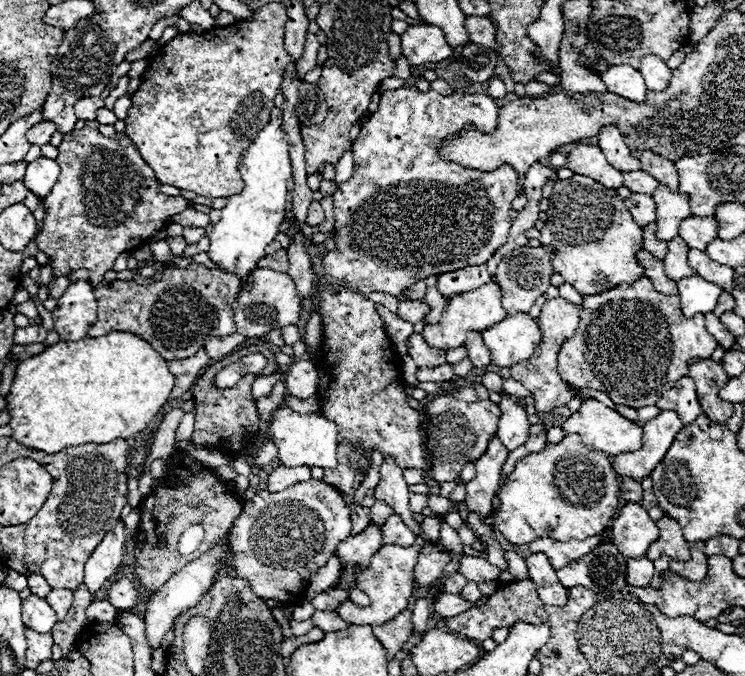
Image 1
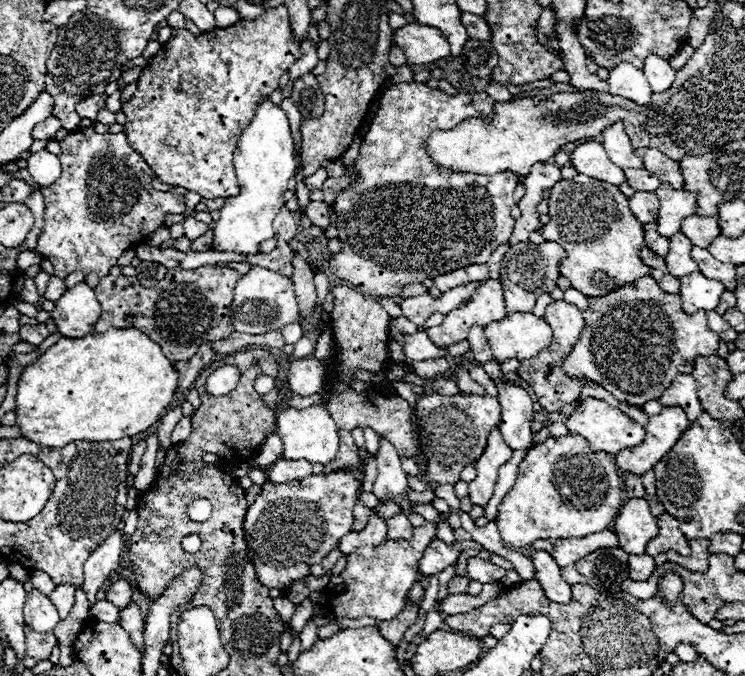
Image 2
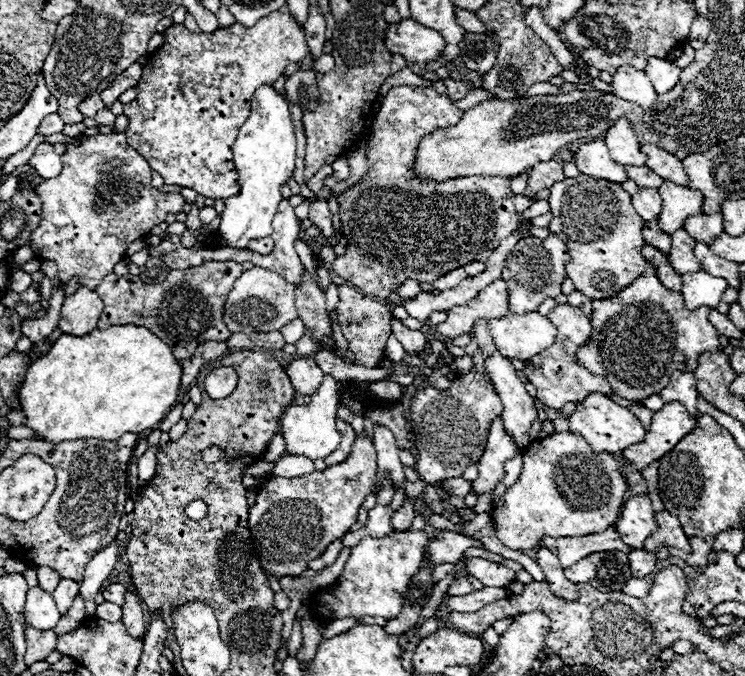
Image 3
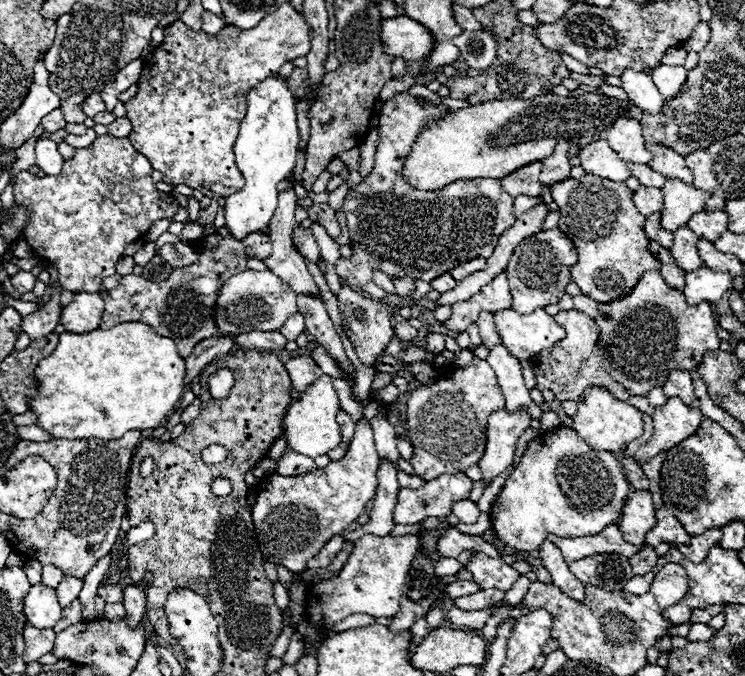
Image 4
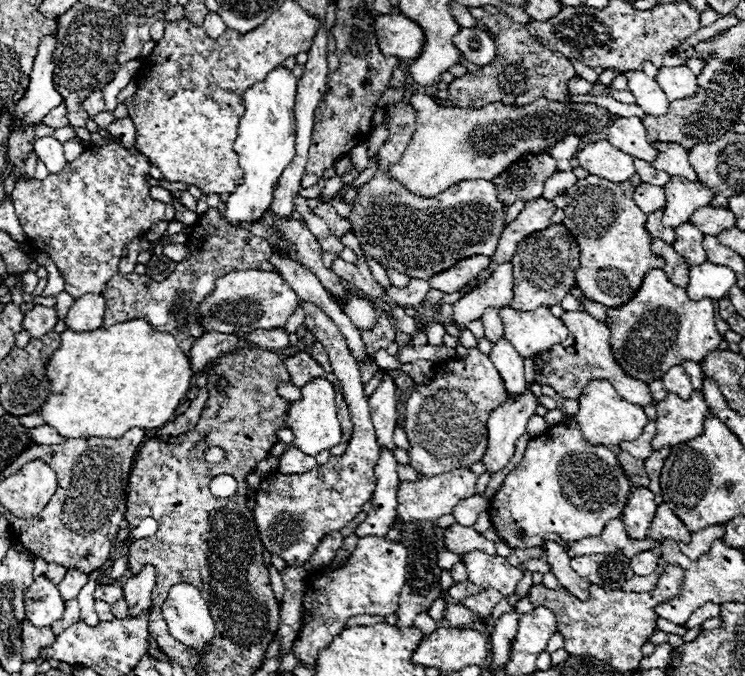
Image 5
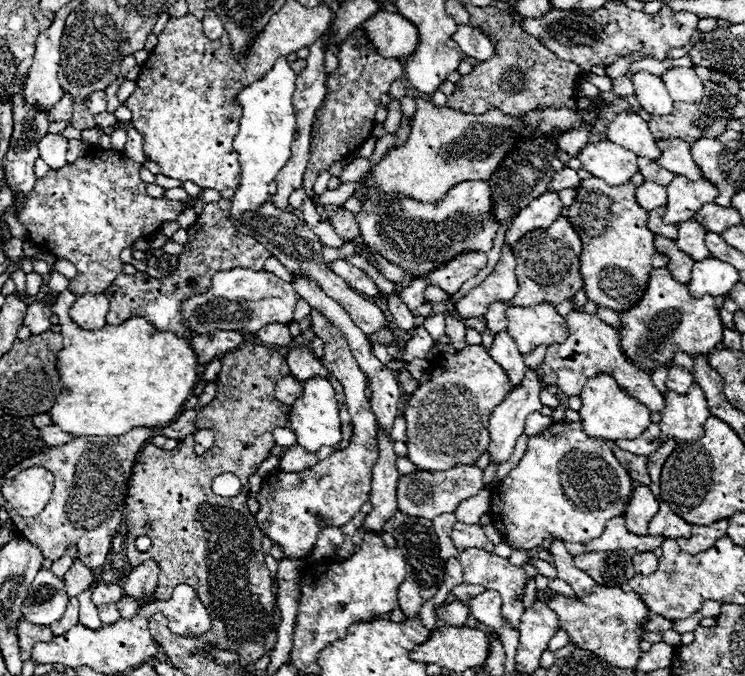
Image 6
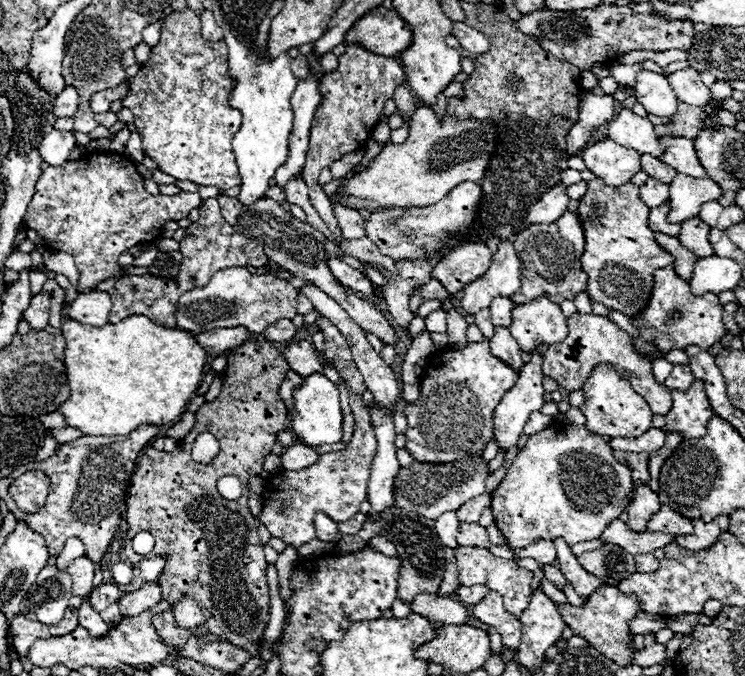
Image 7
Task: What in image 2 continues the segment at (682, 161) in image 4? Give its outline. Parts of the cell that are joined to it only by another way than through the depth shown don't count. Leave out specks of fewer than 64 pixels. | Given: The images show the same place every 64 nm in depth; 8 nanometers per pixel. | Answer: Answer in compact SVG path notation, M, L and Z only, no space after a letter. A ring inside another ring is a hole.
M638 148L638 156L644 160L644 168L654 172L662 182L668 182L672 188L682 188L684 186L684 176L680 170L680 164L672 160L670 156L662 154L656 148Z

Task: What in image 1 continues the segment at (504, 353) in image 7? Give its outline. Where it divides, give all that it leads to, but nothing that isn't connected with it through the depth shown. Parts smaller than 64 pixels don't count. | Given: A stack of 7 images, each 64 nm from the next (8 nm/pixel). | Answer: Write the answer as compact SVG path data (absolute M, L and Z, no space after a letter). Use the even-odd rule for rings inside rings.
M502 394L500 400L500 424L498 424L498 438L506 444L506 448L514 450L522 446L530 438L530 424L526 406L522 406L522 398Z

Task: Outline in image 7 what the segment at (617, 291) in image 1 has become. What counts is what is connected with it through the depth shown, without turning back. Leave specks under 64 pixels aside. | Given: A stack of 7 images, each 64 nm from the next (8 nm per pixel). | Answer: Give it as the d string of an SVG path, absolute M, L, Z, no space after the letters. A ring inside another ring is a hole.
M666 266L654 272L654 292L652 292L650 304L640 316L632 318L634 326L640 328L640 338L636 338L634 344L638 344L638 352L646 352L646 356L650 358L662 358L662 356L656 356L652 348L646 348L646 342L654 342L660 352L686 348L690 344L702 350L708 350L710 346L718 344L720 338L726 334L722 312L724 308L716 294L706 292L702 296L694 296L690 290L690 284L682 280L672 266Z

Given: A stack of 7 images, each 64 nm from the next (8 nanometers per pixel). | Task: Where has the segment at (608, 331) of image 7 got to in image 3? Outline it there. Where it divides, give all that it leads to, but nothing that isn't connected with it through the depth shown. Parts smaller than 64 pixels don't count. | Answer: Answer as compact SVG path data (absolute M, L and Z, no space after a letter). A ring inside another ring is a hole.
M558 304L550 314L548 314L548 320L558 326L558 340L546 348L544 352L540 352L538 356L530 358L526 362L526 378L536 386L536 396L538 400L548 406L548 408L562 408L566 402L582 402L586 398L586 394L590 392L602 392L606 396L614 394L612 386L606 382L604 376L596 376L592 372L588 372L584 366L580 366L576 362L576 352L580 346L584 346L588 340L590 340L590 334L592 334L592 324L590 324L590 318L574 308L574 306L564 306L564 304Z

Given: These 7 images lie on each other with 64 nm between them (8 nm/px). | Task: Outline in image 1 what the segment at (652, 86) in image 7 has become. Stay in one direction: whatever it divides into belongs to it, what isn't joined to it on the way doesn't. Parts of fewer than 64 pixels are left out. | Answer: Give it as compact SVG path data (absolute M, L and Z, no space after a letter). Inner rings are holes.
M630 64L610 66L600 78L606 84L608 92L612 92L612 94L618 94L632 102L646 100L646 92L648 92L646 82L644 82L642 74L636 68L632 68Z

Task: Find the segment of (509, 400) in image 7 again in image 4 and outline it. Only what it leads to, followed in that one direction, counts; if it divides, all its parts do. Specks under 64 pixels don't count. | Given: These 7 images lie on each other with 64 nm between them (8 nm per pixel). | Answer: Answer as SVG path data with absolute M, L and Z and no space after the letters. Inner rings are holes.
M500 408L494 414L490 414L486 452L480 460L482 480L486 484L490 484L494 476L504 472L512 464L516 442L528 426L530 414L526 408L520 408L514 414L510 414L506 408Z

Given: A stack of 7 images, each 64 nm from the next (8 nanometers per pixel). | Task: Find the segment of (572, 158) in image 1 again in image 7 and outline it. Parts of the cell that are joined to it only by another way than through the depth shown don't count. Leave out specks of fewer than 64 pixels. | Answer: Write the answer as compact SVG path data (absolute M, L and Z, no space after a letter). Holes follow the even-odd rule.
M608 138L588 146L580 156L586 162L586 168L610 186L622 186L642 170L640 152L614 144Z

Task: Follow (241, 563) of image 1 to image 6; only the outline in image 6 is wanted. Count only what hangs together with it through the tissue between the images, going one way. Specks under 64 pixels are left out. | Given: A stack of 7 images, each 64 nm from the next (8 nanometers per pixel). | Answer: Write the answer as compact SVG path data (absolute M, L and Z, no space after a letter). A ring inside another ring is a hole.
M314 308L310 310L312 316L312 330L314 334L324 340L324 360L322 364L334 374L340 384L344 386L346 404L352 416L354 434L350 438L348 448L338 450L330 454L326 460L320 460L314 468L302 470L302 472L272 472L264 478L262 490L256 494L256 500L260 504L260 510L256 514L256 522L260 530L270 536L272 542L280 544L284 554L290 558L302 558L308 554L314 544L316 536L320 532L320 520L334 526L344 526L354 518L354 514L360 512L360 506L368 502L370 496L370 482L372 482L372 466L378 458L378 440L376 440L376 420L372 414L372 408L368 404L368 398L364 396L366 390L366 378L362 370L358 368L354 356L350 354L348 342L342 336L342 332L326 320L320 312Z

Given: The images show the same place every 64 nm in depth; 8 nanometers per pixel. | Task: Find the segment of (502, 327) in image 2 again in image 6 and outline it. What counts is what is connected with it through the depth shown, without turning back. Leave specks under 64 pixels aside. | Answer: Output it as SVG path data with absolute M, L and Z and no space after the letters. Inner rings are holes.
M540 302L528 308L510 306L506 316L510 322L506 332L510 332L522 354L530 354L536 346L542 344L560 344L568 336L566 320L548 302Z

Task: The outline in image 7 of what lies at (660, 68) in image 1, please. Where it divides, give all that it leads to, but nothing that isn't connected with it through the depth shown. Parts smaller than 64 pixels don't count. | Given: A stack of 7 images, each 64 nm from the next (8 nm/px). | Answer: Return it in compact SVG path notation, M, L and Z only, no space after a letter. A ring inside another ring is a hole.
M694 68L678 70L668 78L680 102L686 102L690 106L706 106L712 100L710 88L700 80L700 74Z

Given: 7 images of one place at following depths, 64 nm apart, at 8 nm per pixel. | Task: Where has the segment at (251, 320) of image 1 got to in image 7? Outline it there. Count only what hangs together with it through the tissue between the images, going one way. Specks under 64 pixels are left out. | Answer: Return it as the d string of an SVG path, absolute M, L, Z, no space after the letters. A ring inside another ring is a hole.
M226 268L208 280L202 288L192 288L178 298L176 322L188 332L208 332L210 328L230 328L234 324L246 324L250 332L262 334L270 324L282 318L294 318L298 290L274 276L250 276L246 268Z

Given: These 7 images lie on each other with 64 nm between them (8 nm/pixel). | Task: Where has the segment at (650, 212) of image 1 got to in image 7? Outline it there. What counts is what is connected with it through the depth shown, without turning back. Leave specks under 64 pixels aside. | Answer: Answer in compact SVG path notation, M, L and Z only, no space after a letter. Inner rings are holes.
M648 178L648 182L640 186L640 196L646 202L646 206L650 206L650 208L664 204L668 200L668 184L662 184L654 178Z

